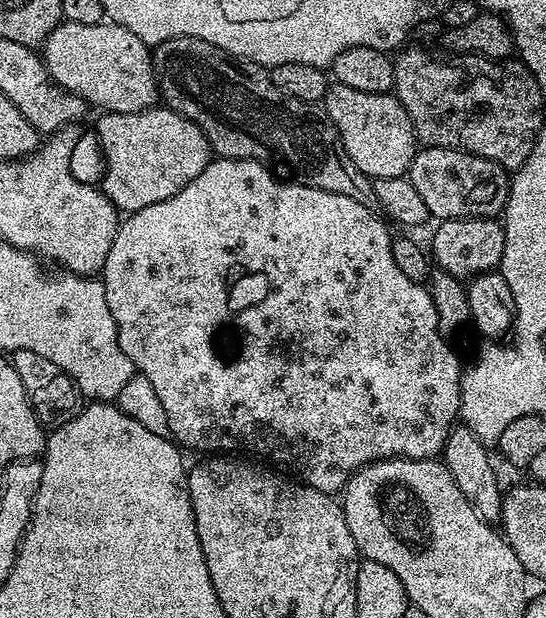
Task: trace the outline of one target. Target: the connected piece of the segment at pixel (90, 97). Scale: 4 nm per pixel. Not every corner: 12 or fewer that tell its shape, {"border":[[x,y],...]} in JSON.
{"border":[[61,21],[41,58],[104,112],[160,98],[148,44],[116,23]]}

